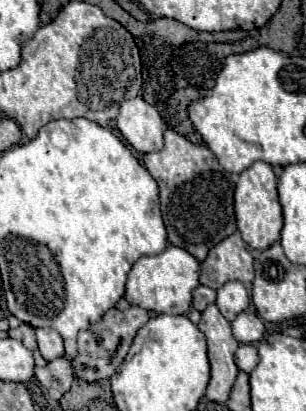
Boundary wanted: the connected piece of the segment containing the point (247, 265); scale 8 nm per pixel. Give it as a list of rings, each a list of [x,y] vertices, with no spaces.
[[[239,232],[219,242],[201,264],[203,286],[219,290],[219,286],[231,280],[239,280],[243,284],[253,282],[253,254]]]

